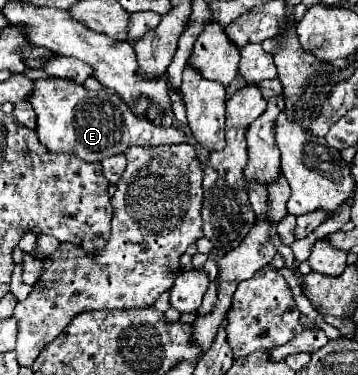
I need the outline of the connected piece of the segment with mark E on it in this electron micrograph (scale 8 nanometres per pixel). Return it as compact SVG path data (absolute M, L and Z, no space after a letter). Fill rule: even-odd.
M48 76L34 80L28 102L38 114L36 132L40 142L52 152L70 152L84 162L100 162L106 156L124 154L134 144L180 144L188 138L182 128L154 126L150 120L134 118L126 102L114 92L90 92L84 86L64 78Z

